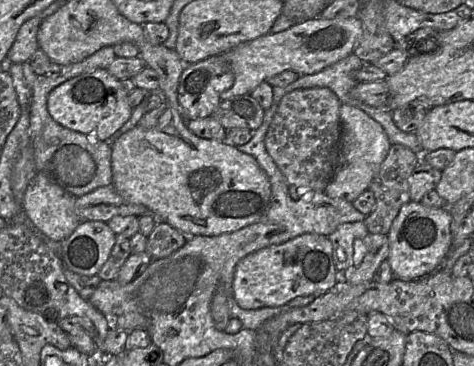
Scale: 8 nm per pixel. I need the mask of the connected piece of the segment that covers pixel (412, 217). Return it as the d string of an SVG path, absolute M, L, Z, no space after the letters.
M422 202L405 203L394 219L388 233L388 262L395 278L411 281L436 271L450 248L451 214L447 208L432 208Z

